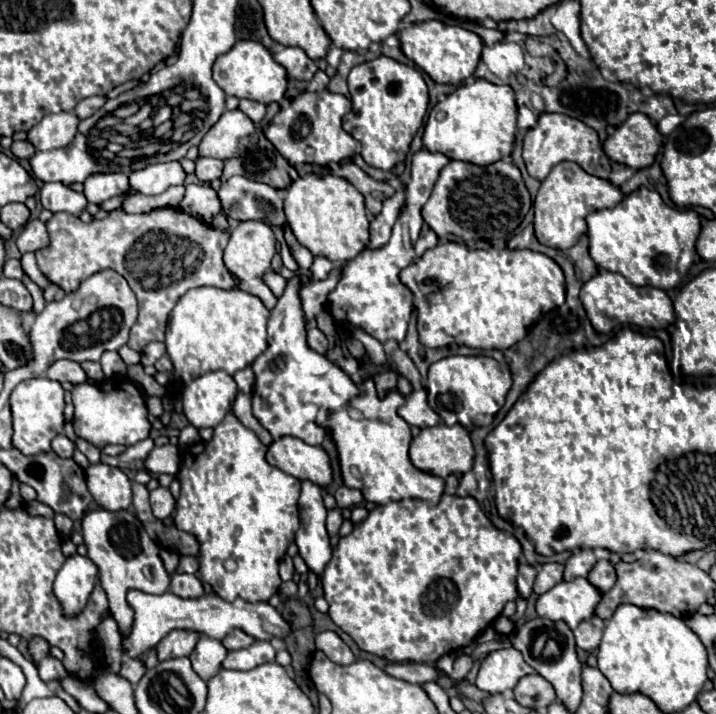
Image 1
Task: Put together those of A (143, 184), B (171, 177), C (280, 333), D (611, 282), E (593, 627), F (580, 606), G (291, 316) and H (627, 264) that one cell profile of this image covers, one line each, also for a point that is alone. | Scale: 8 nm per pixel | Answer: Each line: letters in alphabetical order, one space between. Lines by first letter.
A B
C G
D
E
F
H

